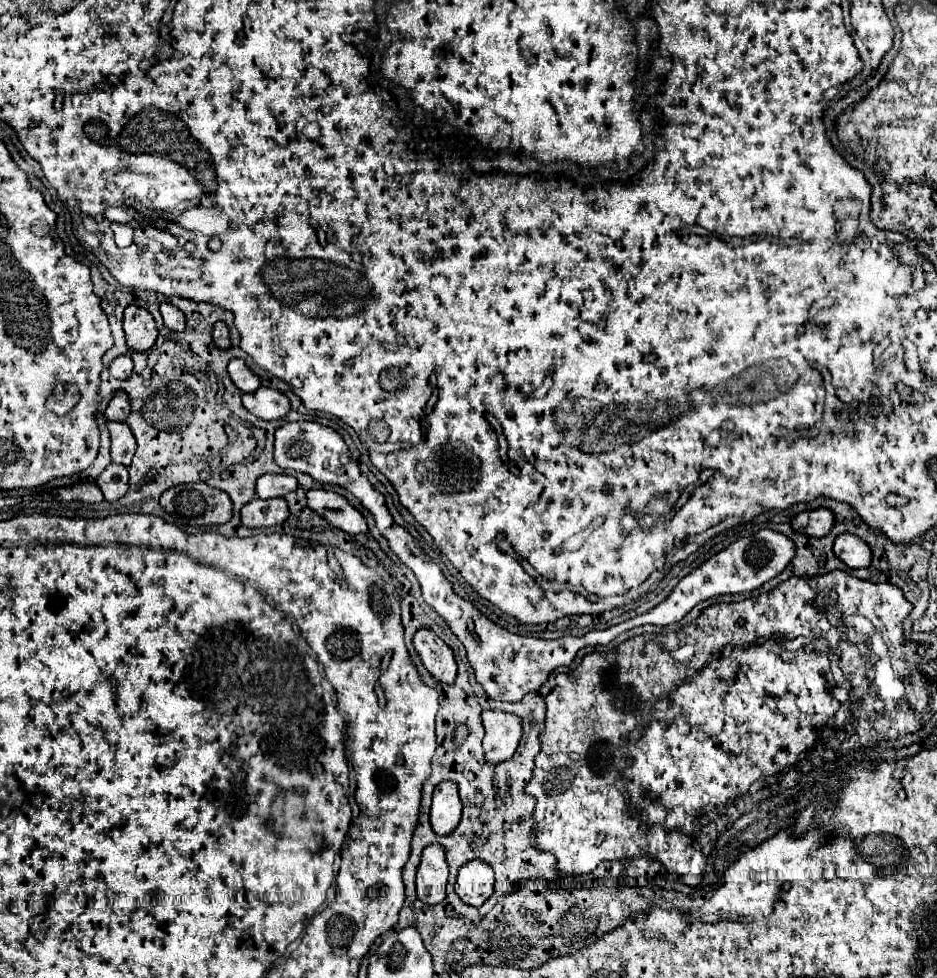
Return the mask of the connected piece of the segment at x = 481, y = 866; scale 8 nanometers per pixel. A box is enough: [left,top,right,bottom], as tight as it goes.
[455,860,493,906]

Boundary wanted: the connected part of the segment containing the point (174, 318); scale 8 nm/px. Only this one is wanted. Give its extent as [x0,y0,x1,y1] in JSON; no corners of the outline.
[159,302,185,332]

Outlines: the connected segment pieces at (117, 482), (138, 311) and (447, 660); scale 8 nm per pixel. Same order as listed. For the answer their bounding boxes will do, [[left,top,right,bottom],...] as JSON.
[[97,462,129,502],[123,306,157,352],[413,628,457,684]]

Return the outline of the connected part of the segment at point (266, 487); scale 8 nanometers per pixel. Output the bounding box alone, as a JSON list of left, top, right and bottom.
[257,474,297,498]

